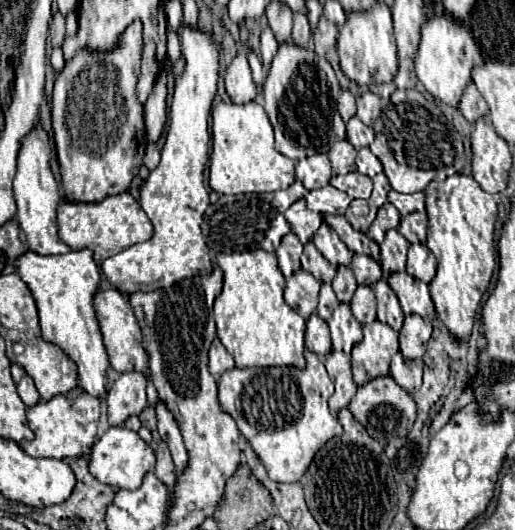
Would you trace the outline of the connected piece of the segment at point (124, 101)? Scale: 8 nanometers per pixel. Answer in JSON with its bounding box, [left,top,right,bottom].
[52,20,146,202]

